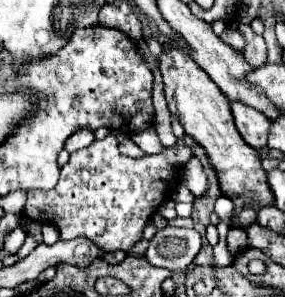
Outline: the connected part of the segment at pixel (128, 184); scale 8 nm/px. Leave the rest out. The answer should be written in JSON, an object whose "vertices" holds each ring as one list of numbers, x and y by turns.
{"vertices":[[108,135,104,139,94,140,88,147,74,151,70,155,70,161,62,167,60,181,50,191,30,191,26,205,22,209,22,215,30,221,38,223,52,223,60,231,60,239,74,239,74,237,88,237,94,241,102,251,126,251,130,253,132,245,142,239,142,229,150,221,150,217,158,211,158,207,164,203,168,195,176,189,180,183,180,171,182,167,192,159,192,149,178,139,174,147,164,147,162,153,156,155,144,155,140,159,126,157,118,151,118,141,114,135]]}

